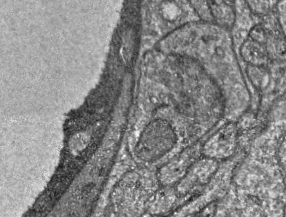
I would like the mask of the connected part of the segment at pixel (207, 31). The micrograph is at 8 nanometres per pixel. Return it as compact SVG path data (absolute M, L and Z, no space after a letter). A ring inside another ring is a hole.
M203 21L187 23L162 38L157 49L166 54L189 57L201 65L221 90L224 104L223 118L228 122L238 122L249 110L251 96L233 50L230 29Z

